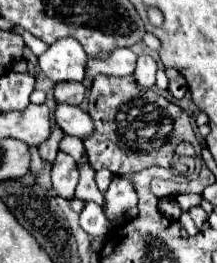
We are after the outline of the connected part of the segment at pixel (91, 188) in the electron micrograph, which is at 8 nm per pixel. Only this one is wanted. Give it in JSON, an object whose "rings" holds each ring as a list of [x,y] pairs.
{"rings":[[[84,163],[84,165],[78,165],[78,171],[80,171],[80,179],[78,179],[78,187],[76,187],[76,197],[82,197],[82,199],[88,199],[88,201],[94,201],[98,203],[100,207],[104,207],[104,195],[98,191],[96,183],[94,183],[94,169]]]}

